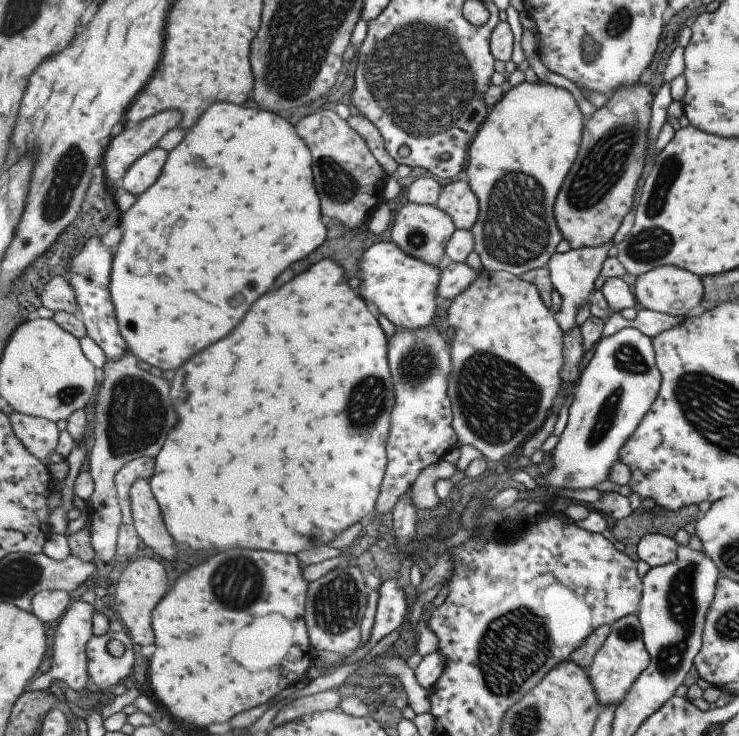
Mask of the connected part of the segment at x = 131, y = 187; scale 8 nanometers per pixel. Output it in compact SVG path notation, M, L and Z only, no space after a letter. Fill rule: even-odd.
M160 147L142 156L122 180L124 191L132 193L136 198L143 195L160 179L168 158L169 152Z

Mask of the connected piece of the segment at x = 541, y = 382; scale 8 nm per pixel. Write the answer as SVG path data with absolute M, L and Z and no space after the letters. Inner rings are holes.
M482 270L477 280L457 295L450 308L447 311L449 324L457 326L457 334L455 334L455 342L453 342L453 376L449 378L451 388L449 388L449 396L452 399L452 407L454 412L453 426L456 428L460 438L460 445L469 444L479 450L488 460L496 460L501 462L507 454L511 454L513 450L517 450L517 446L523 446L537 430L545 424L549 410L554 408L555 396L561 396L564 378L562 372L564 369L564 335L565 332L561 328L560 322L556 319L556 313L553 314L549 306L544 303L540 289L536 284L526 281L523 277L515 276L509 271L489 271Z

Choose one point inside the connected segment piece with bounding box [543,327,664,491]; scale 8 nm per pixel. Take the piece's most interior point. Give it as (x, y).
(618, 387)

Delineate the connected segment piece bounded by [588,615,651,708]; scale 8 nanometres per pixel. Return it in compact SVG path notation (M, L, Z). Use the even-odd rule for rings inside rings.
M629 615L612 624L612 634L605 641L604 647L596 654L592 667L588 670L597 696L605 705L615 705L616 708L627 699L627 692L639 674L651 664L651 655L643 642L643 630L637 615Z

